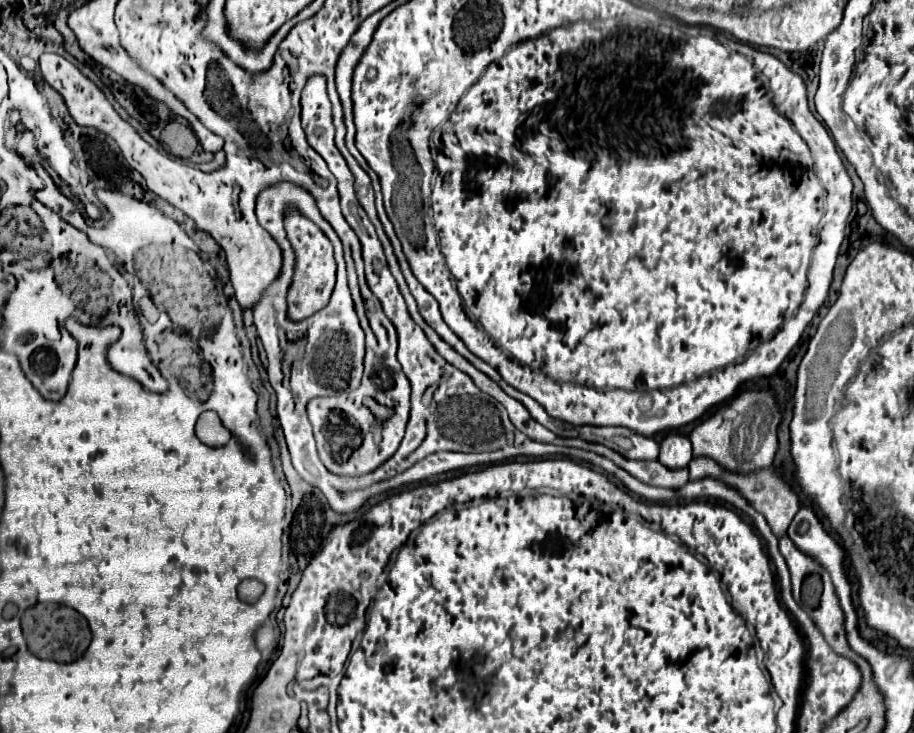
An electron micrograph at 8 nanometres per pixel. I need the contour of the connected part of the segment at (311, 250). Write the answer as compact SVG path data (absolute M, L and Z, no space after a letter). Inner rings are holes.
M287 210L287 238L295 252L295 274L291 280L291 292L287 296L287 310L291 320L305 320L311 314L319 312L327 306L327 296L335 286L335 262L333 262L333 246L327 242L327 236L315 226L301 210Z

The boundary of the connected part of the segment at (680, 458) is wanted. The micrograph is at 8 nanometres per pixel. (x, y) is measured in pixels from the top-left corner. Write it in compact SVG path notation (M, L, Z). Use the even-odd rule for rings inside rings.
M679 432L667 434L661 440L659 448L661 448L659 462L665 464L667 468L685 468L689 464L689 460L693 458L689 438L683 436L683 434L679 434Z

